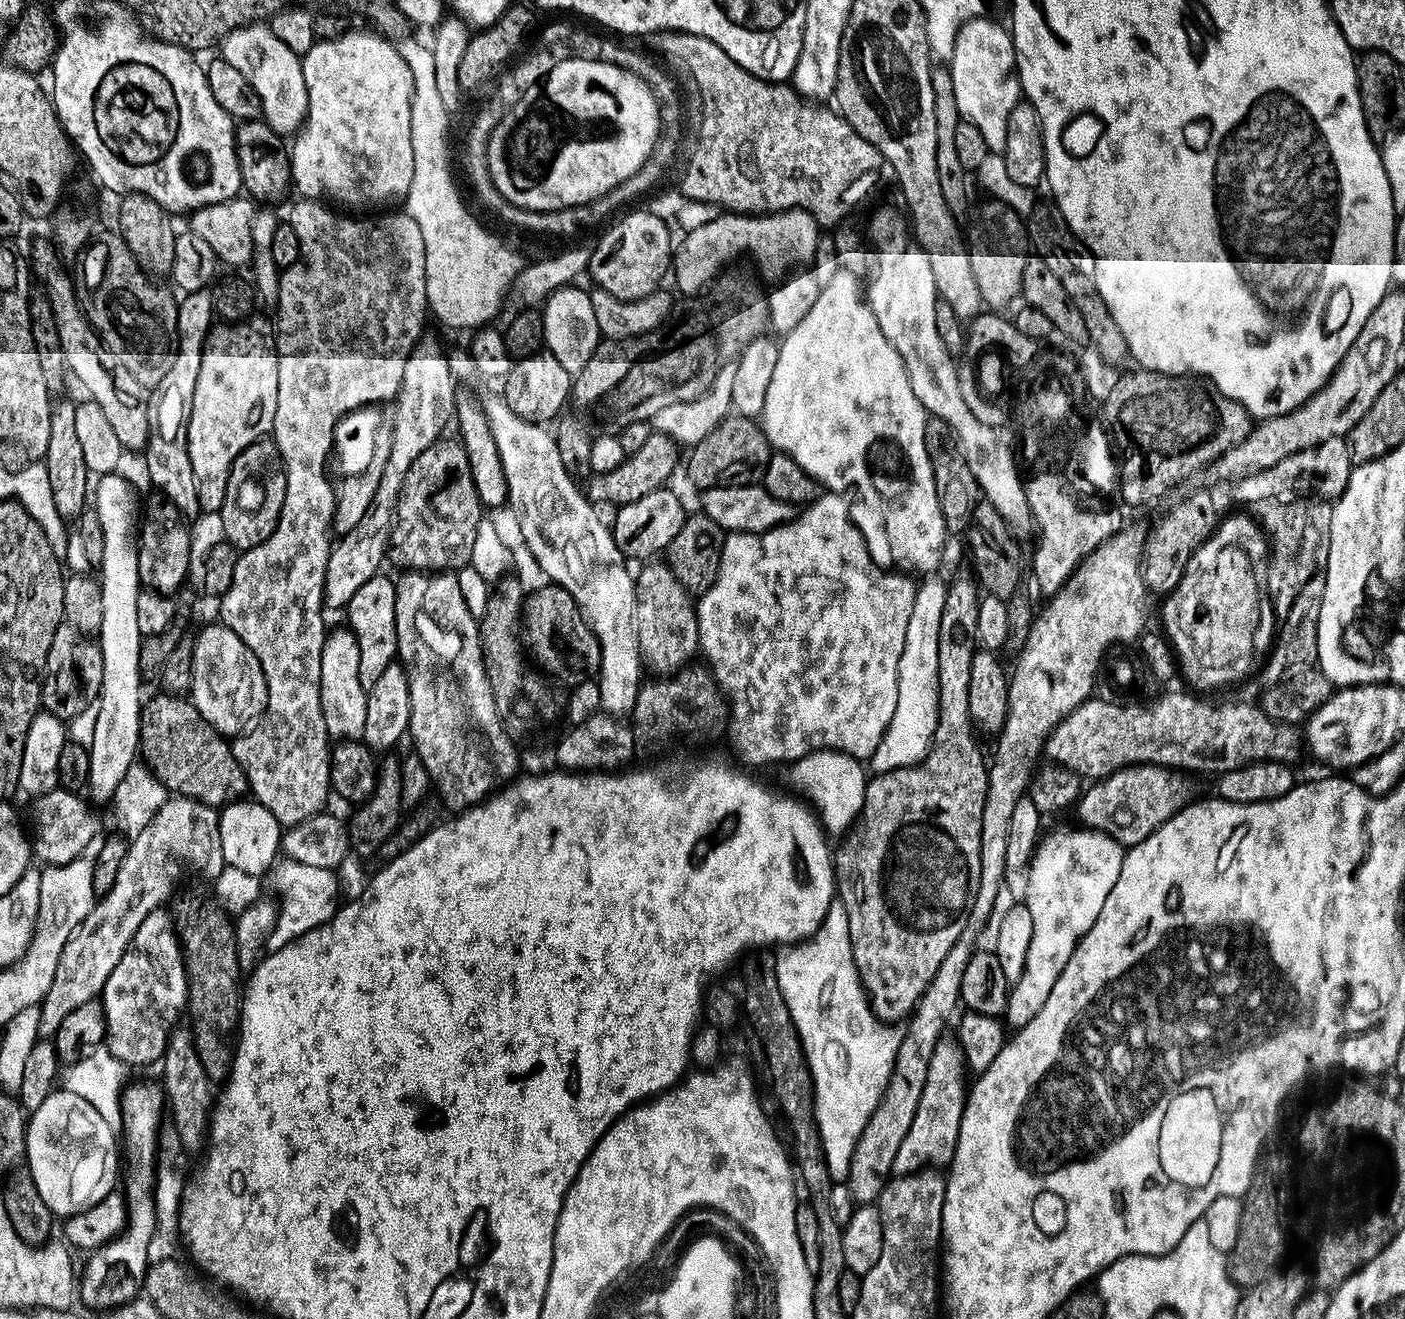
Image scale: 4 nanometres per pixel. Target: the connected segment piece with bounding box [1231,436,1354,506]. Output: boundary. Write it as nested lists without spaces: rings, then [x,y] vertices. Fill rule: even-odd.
[[[1342,436],[1330,438],[1310,450],[1302,450],[1298,454],[1282,458],[1278,466],[1270,466],[1266,470],[1235,481],[1231,485],[1232,496],[1244,506],[1262,502],[1266,498],[1277,498],[1281,494],[1299,494],[1304,498],[1319,498],[1334,502],[1346,490],[1353,467],[1352,452],[1348,449],[1347,439]]]

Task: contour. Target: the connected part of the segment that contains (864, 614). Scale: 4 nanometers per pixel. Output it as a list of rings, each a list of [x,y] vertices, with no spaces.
[[[822,494],[813,504],[807,505],[803,509],[804,512],[795,517],[796,524],[796,545],[792,548],[792,568],[796,572],[788,572],[788,524],[779,524],[777,528],[771,528],[768,532],[729,532],[724,537],[724,544],[720,547],[720,561],[718,562],[718,570],[714,582],[704,592],[699,593],[698,599],[695,601],[696,617],[698,618],[698,634],[700,635],[699,651],[704,652],[703,659],[706,661],[706,667],[712,671],[713,678],[716,679],[717,686],[724,693],[729,705],[730,715],[726,725],[726,737],[732,743],[732,748],[736,751],[736,756],[741,765],[748,764],[780,764],[801,760],[808,752],[845,752],[847,756],[854,756],[857,760],[864,762],[872,757],[874,750],[878,750],[878,742],[882,742],[882,738],[886,734],[886,730],[890,726],[890,718],[894,718],[894,706],[898,704],[898,662],[902,658],[902,650],[906,646],[906,626],[910,626],[910,610],[914,610],[914,600],[916,599],[917,585],[911,584],[907,575],[901,574],[896,570],[885,570],[872,559],[872,553],[868,551],[868,541],[864,540],[863,534],[856,529],[854,522],[848,516],[848,500],[840,494]]]

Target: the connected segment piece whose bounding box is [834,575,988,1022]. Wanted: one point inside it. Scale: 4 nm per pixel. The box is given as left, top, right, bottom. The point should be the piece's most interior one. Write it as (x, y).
(906, 873)

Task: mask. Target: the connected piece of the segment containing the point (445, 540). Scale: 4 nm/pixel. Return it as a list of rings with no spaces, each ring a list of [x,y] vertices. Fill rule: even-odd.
[[[441,439],[430,445],[410,466],[410,474],[402,482],[402,490],[396,506],[395,524],[388,540],[387,559],[397,564],[400,570],[459,570],[469,567],[474,550],[474,534],[482,519],[482,505],[476,493],[474,478],[468,465],[467,452],[459,439]]]

